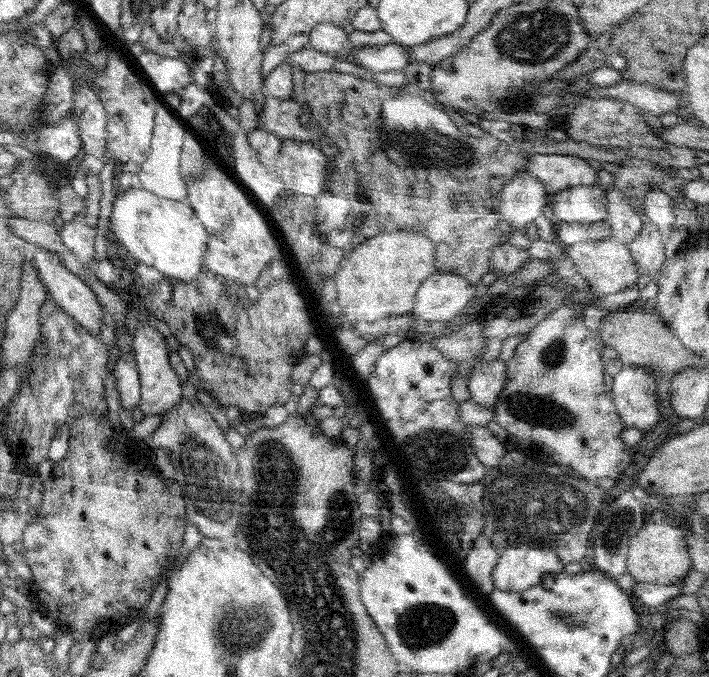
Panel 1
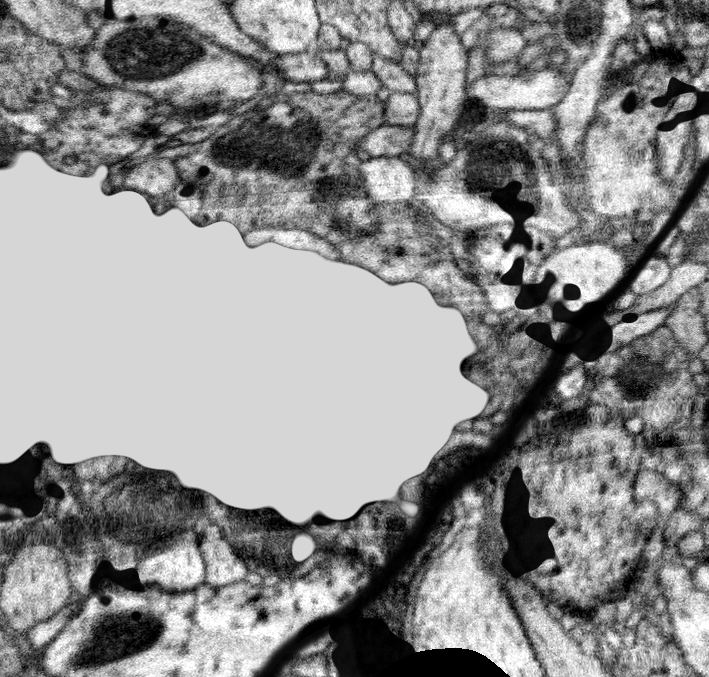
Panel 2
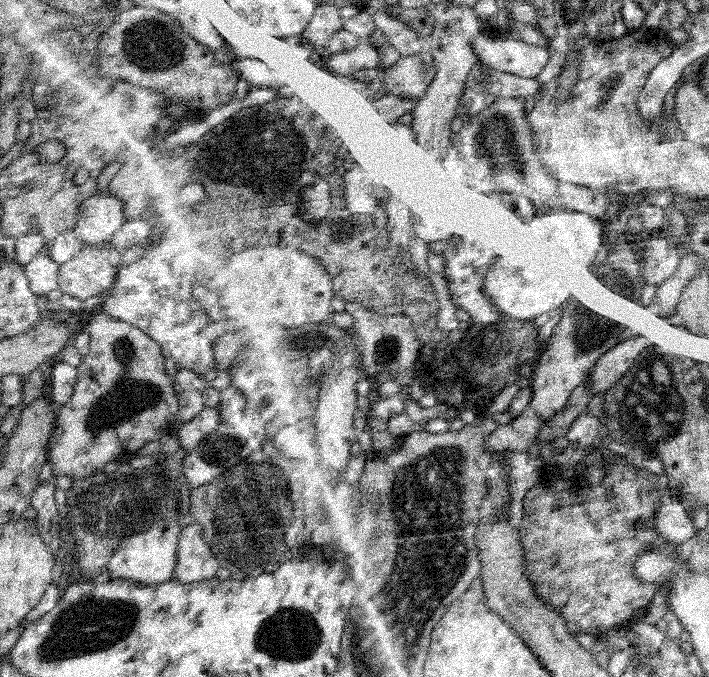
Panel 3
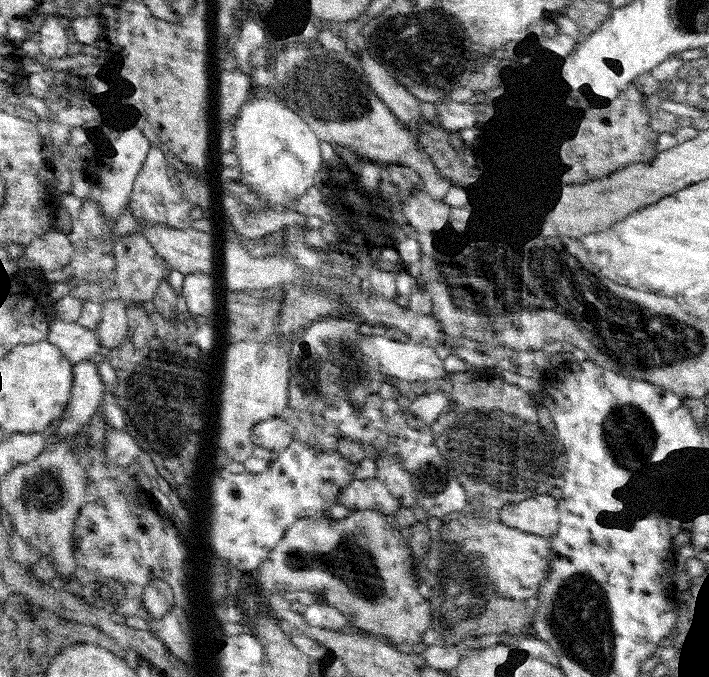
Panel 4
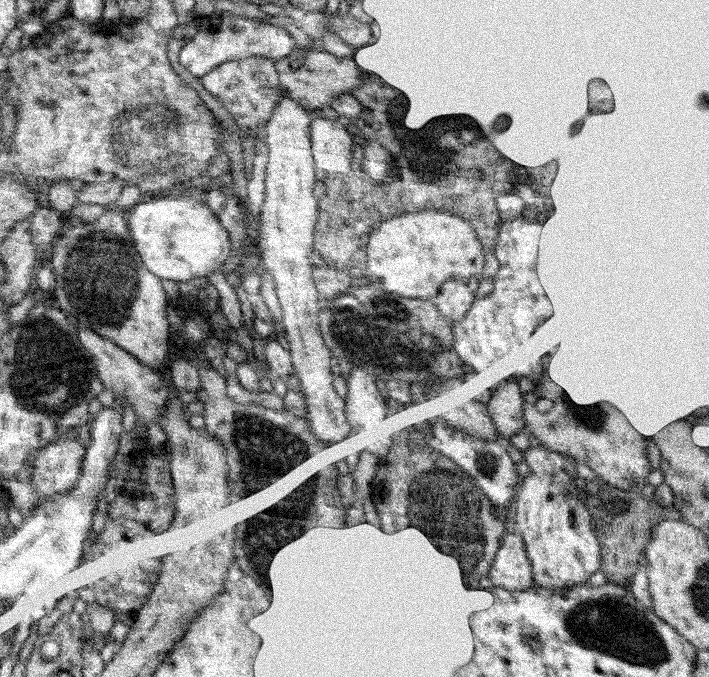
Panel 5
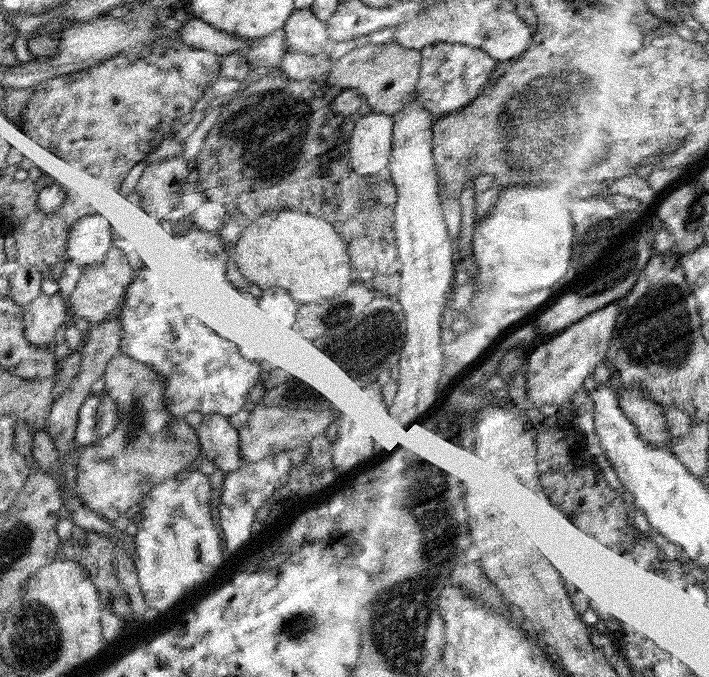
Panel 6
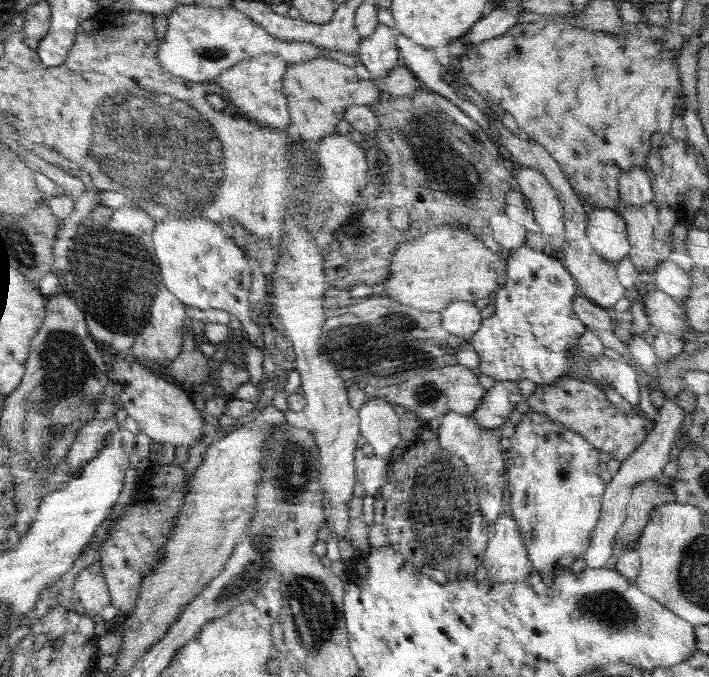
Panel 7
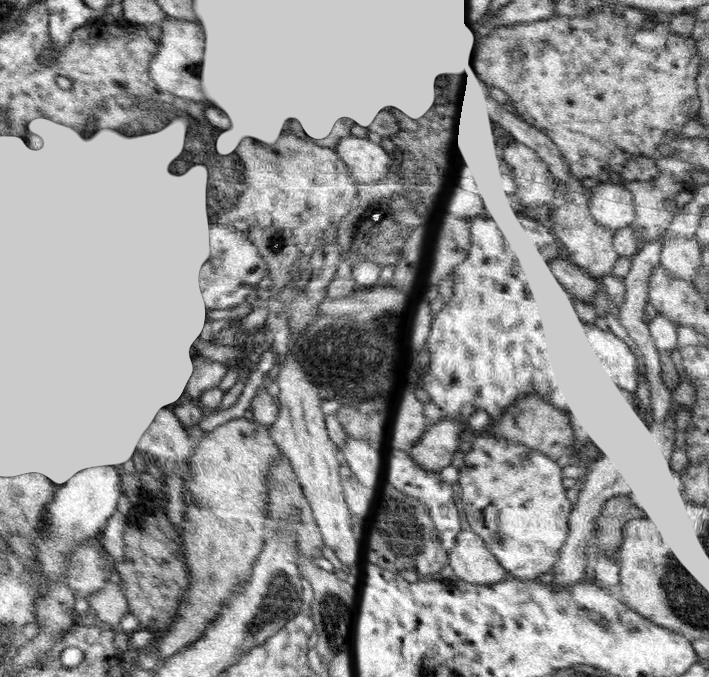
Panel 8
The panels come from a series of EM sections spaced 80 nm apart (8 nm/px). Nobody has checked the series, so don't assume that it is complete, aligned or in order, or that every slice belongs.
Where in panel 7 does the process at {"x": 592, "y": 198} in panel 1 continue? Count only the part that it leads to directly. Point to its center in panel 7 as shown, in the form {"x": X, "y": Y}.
{"x": 606, "y": 233}

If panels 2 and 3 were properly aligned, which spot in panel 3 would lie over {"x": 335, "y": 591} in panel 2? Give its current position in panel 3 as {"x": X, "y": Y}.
{"x": 303, "y": 584}

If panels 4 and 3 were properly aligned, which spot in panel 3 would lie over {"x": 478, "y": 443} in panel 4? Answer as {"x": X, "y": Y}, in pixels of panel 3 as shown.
{"x": 259, "y": 492}

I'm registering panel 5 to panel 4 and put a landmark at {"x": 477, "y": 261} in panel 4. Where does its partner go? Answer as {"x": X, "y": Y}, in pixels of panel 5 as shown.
{"x": 256, "y": 456}

